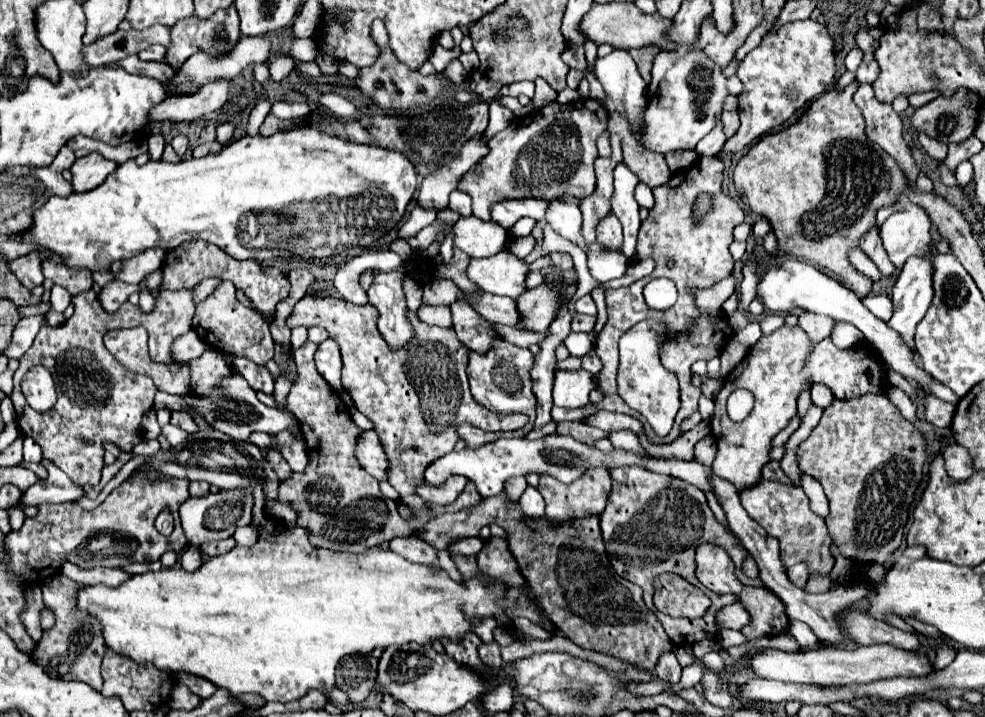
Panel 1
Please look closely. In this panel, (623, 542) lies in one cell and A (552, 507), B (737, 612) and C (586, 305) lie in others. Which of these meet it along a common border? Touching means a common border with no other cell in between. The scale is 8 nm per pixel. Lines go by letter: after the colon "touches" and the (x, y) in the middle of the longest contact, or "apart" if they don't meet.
A: touches (610, 492)
B: touches (717, 611)
C: apart

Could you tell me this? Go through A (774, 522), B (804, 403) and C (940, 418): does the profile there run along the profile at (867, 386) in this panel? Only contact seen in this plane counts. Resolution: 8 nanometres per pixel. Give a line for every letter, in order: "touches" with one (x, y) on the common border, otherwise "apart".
A: touches (749, 486)
B: touches (797, 399)
C: apart

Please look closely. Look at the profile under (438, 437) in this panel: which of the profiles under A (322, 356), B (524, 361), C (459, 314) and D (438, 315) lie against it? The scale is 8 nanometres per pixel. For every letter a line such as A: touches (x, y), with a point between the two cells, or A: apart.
A: touches (341, 360)
B: touches (483, 404)
C: touches (459, 338)
D: touches (431, 323)

